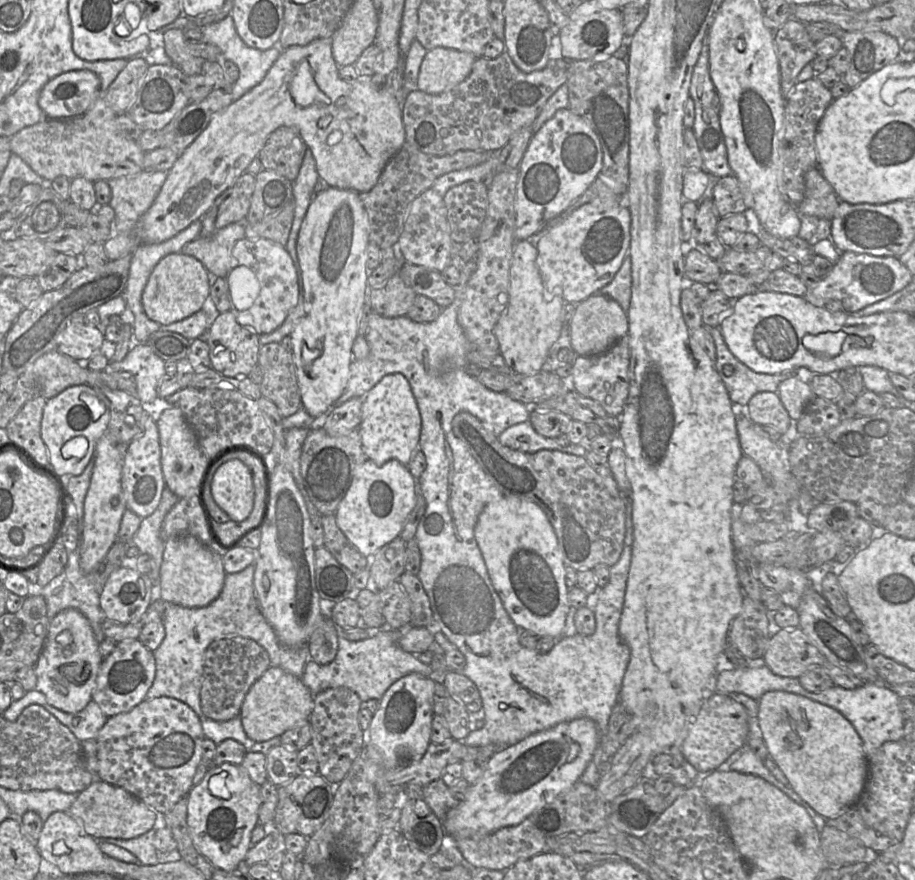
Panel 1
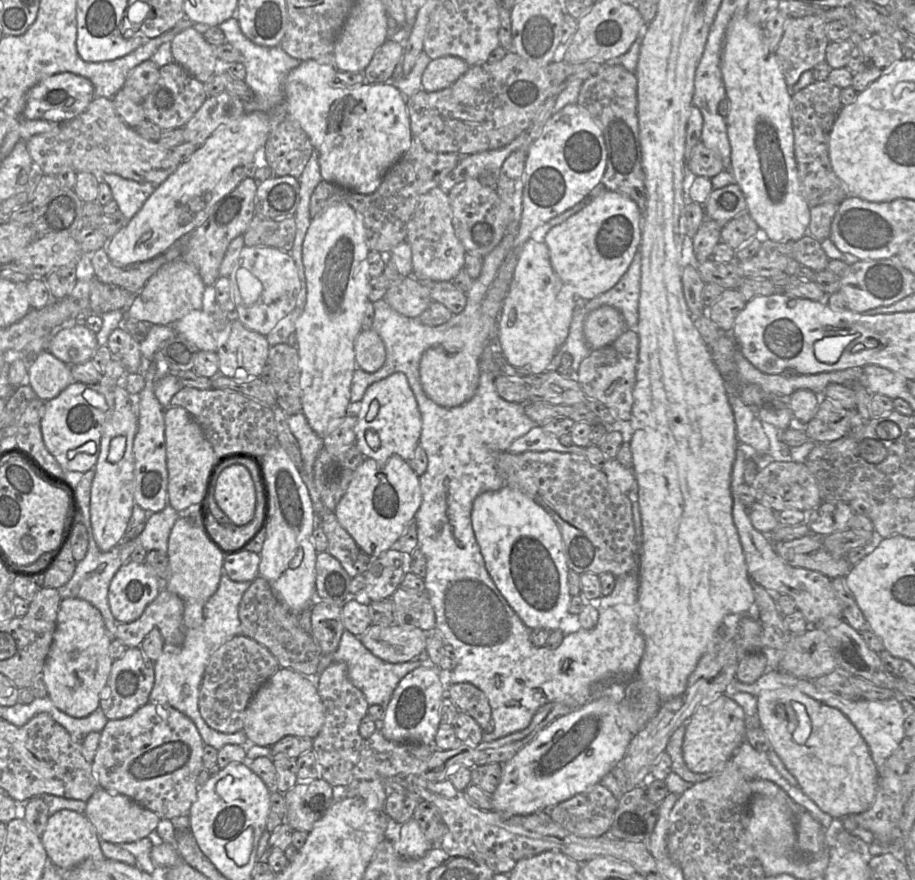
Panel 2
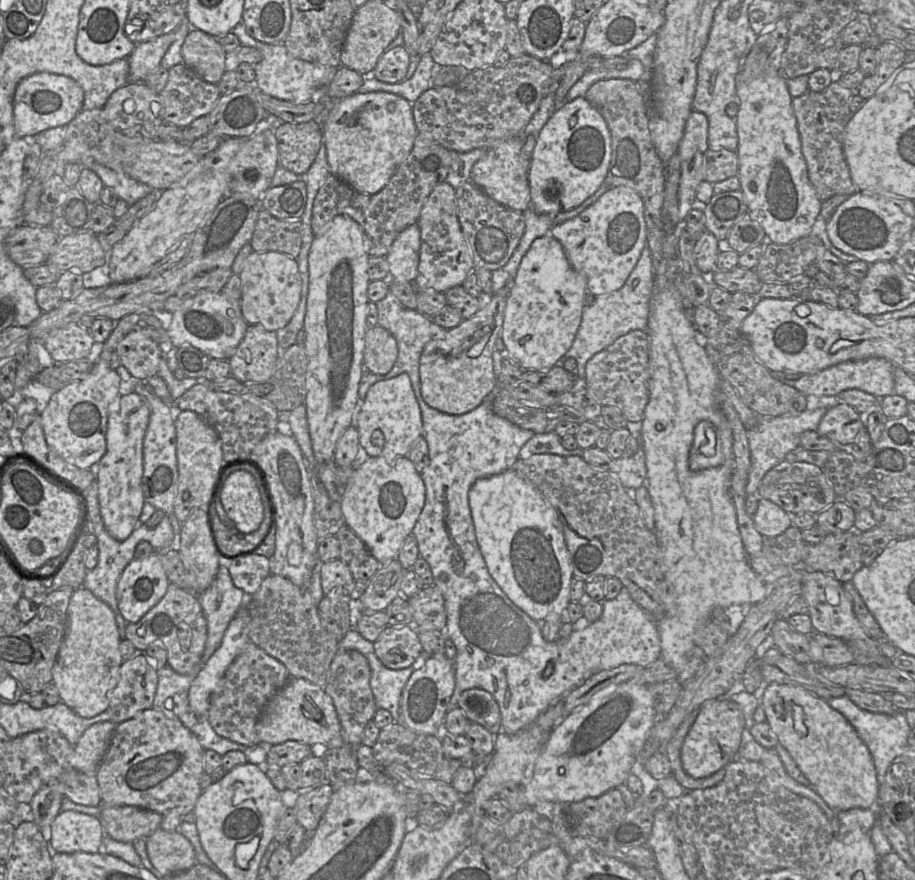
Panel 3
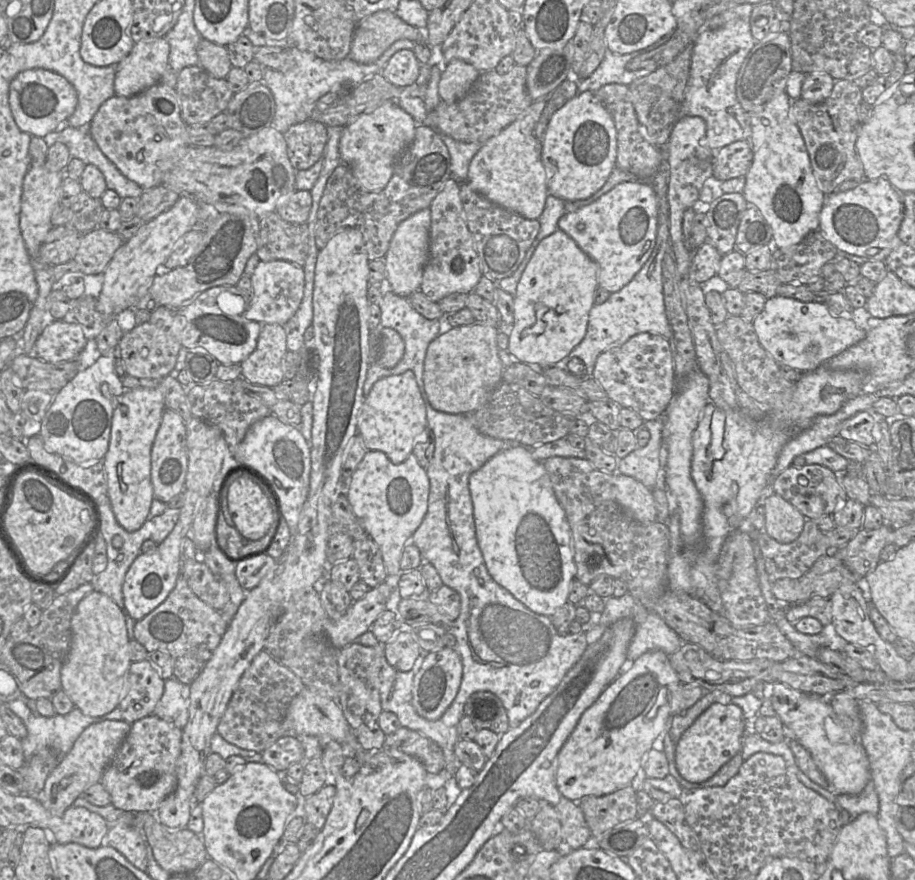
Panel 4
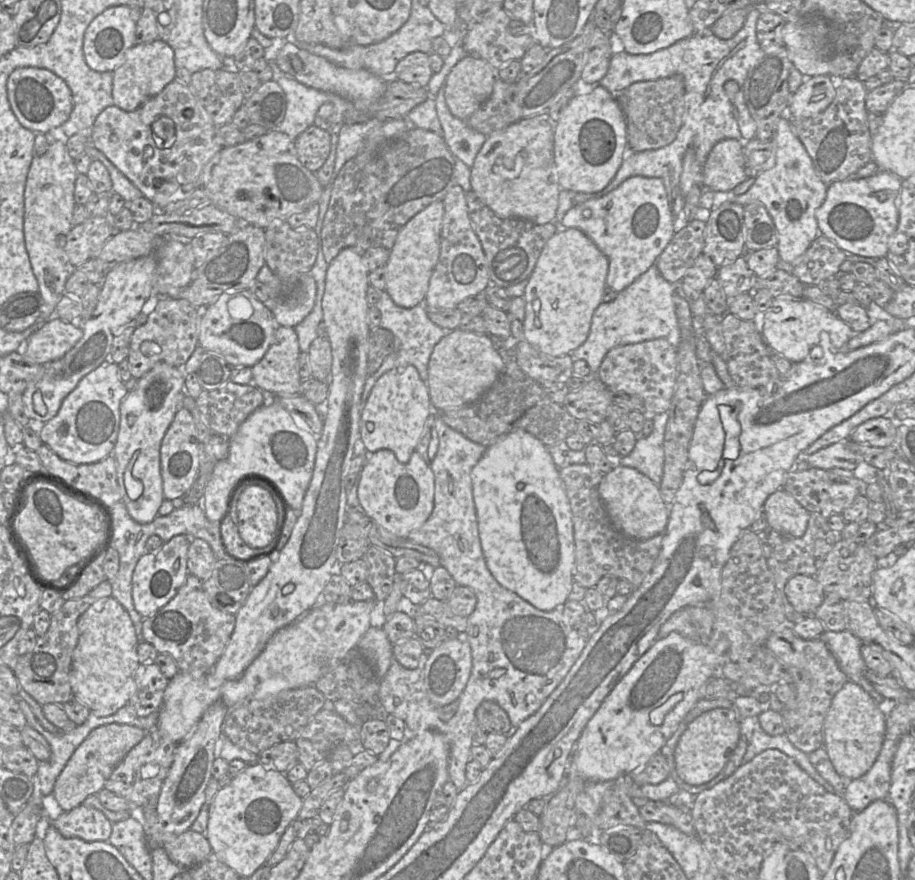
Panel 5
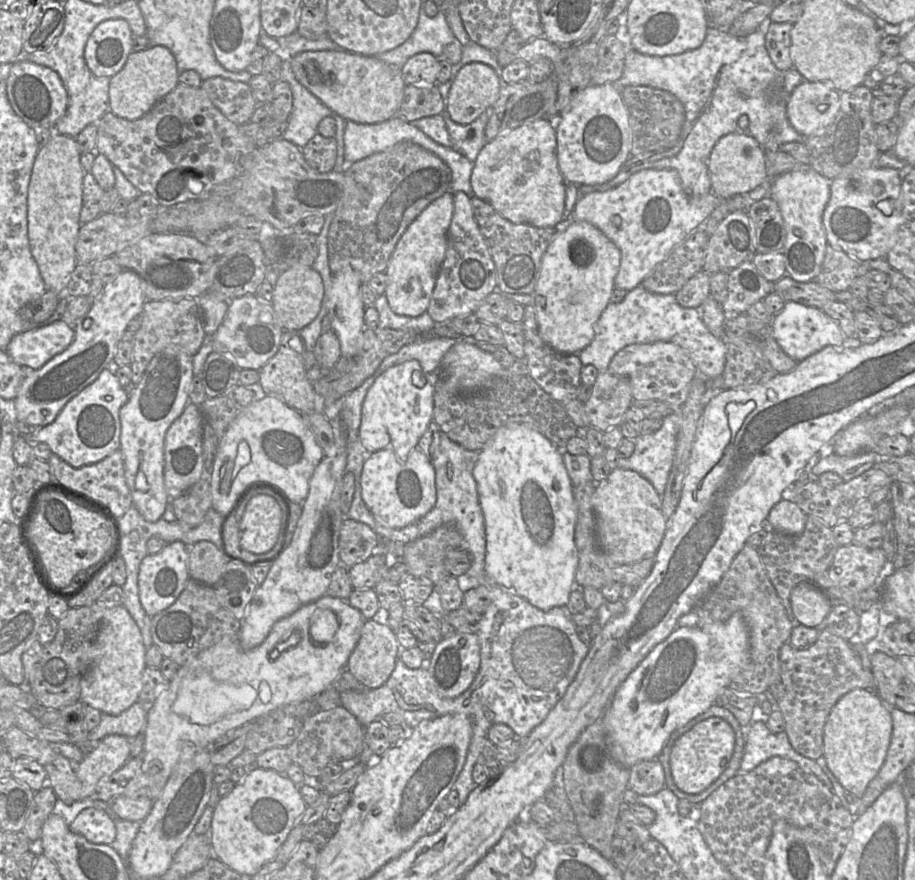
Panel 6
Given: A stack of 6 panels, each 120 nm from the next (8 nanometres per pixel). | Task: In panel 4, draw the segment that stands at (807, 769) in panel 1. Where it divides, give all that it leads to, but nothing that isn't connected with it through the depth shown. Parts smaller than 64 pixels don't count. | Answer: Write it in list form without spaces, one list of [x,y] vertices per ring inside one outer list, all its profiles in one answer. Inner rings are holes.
[[[774,681],[772,685],[772,706],[786,730],[786,739],[795,739],[811,754],[834,794],[856,795],[862,792],[871,780],[867,753],[859,740],[848,743],[832,743],[828,739],[824,721],[834,714],[828,697],[819,697],[795,690],[784,683]]]

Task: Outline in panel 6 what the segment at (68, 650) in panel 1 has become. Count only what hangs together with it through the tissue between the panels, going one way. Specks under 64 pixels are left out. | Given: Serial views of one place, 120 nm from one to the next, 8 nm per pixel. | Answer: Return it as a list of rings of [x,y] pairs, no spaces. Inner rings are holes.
[[[124,606],[105,611],[92,644],[92,664],[83,675],[80,701],[104,714],[118,715],[138,702],[146,668],[146,647],[138,625]]]

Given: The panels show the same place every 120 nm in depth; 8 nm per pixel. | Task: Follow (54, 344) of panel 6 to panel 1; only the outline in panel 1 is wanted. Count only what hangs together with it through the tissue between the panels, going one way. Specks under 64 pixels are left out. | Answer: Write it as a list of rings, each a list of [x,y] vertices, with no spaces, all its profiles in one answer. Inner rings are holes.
[[[68,324],[59,335],[57,350],[78,362],[85,363],[99,352],[104,340],[104,335],[96,327]]]

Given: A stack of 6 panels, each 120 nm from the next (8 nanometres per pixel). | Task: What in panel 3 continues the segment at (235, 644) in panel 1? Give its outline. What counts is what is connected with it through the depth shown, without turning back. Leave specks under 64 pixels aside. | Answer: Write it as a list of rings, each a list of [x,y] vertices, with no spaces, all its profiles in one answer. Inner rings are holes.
[[[248,643],[227,669],[221,684],[211,697],[208,721],[215,732],[246,746],[257,746],[256,731],[266,705],[291,678],[287,668],[254,643]]]

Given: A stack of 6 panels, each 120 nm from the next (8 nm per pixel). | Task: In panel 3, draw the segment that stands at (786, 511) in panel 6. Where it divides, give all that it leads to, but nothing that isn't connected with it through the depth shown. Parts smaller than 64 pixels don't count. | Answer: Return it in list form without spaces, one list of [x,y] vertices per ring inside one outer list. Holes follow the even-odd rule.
[[[759,497],[758,507],[752,517],[757,532],[763,537],[775,537],[786,531],[792,524],[792,516],[777,504]]]

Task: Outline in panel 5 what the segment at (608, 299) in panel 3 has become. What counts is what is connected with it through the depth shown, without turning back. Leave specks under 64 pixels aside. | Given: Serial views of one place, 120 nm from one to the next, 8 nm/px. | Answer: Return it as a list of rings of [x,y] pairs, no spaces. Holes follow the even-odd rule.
[[[653,264],[631,285],[619,292],[613,301],[602,302],[596,308],[586,341],[569,355],[573,360],[585,360],[591,373],[597,375],[603,359],[613,348],[658,338],[666,339],[677,348],[681,333],[673,302],[676,291],[677,284],[666,281],[656,264]]]

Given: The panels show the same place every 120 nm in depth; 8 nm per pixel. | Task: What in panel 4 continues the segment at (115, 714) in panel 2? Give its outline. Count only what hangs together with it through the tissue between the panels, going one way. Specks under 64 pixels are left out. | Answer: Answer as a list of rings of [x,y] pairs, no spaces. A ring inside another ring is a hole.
[[[148,659],[132,662],[128,675],[128,692],[119,707],[122,720],[133,723],[153,713],[164,692],[165,680]]]

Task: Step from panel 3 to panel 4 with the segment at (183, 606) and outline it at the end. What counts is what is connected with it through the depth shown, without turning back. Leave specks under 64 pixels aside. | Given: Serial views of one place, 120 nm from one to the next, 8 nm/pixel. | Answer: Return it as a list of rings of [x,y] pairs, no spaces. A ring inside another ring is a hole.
[[[180,574],[167,599],[136,622],[134,638],[149,653],[156,650],[167,652],[172,659],[174,678],[190,685],[212,657],[228,625],[221,613],[202,601]]]

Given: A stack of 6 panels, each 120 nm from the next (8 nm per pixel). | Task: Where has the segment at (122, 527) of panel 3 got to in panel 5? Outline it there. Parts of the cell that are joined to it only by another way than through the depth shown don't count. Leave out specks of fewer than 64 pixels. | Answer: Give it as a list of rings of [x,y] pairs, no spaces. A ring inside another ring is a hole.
[[[158,362],[138,379],[135,388],[128,392],[120,404],[119,431],[112,455],[117,462],[117,478],[122,502],[125,504],[130,517],[140,524],[152,522],[158,516],[158,510],[165,499],[161,476],[160,447],[176,412],[182,408],[186,374],[184,365],[175,367],[165,362]]]

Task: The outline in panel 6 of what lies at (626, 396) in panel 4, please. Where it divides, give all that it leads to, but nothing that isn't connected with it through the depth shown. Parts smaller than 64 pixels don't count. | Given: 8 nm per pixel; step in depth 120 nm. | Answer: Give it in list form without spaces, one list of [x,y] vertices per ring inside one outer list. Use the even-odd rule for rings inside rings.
[[[671,342],[634,343],[618,351],[608,366],[610,373],[624,379],[634,400],[658,400],[669,404],[673,411],[685,402],[690,384],[698,374],[688,354]]]

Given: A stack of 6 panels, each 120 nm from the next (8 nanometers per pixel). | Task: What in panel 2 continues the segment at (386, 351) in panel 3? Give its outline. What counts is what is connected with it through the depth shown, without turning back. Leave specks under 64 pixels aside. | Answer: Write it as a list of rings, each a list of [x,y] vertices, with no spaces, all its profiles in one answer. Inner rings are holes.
[[[362,330],[354,342],[356,366],[367,373],[378,371],[386,360],[385,345],[373,330]]]

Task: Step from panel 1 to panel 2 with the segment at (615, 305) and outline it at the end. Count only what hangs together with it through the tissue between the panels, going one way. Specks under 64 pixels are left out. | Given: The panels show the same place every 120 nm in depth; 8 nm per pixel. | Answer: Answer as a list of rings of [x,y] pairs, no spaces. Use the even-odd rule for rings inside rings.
[[[608,305],[591,311],[583,325],[584,337],[591,350],[610,345],[626,329],[620,312]]]

